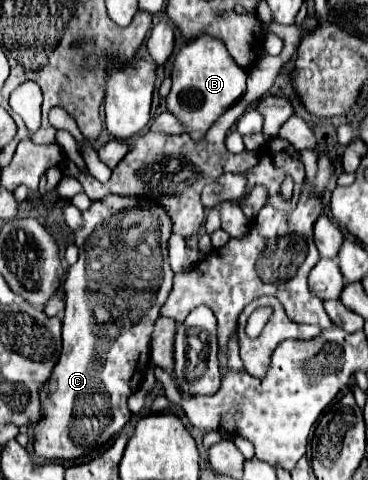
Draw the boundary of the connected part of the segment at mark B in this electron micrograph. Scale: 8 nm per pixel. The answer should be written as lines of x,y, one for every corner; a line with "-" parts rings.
201,34
193,38
191,42
183,44
183,48
177,52
173,60
173,88
167,96
167,110
173,112
185,126
189,126
187,134
197,138
203,138
205,132
211,128
211,124
227,112
233,102
237,102
245,92
245,78
247,72
237,66
237,62
227,52
225,44
209,34

